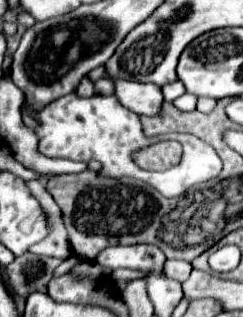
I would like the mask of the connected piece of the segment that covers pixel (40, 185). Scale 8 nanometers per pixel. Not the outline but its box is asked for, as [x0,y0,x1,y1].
[27,180,71,258]

